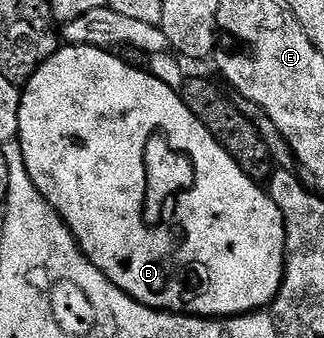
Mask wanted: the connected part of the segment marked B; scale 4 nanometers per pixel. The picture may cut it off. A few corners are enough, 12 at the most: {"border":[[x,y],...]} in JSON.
{"border":[[63,45],[16,144],[140,304],[262,312],[265,189],[117,53]]}

